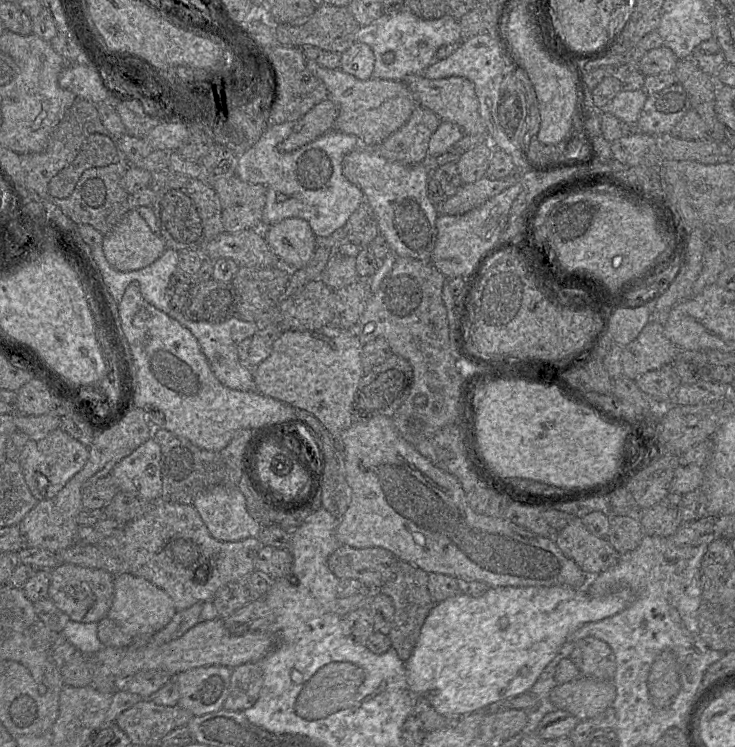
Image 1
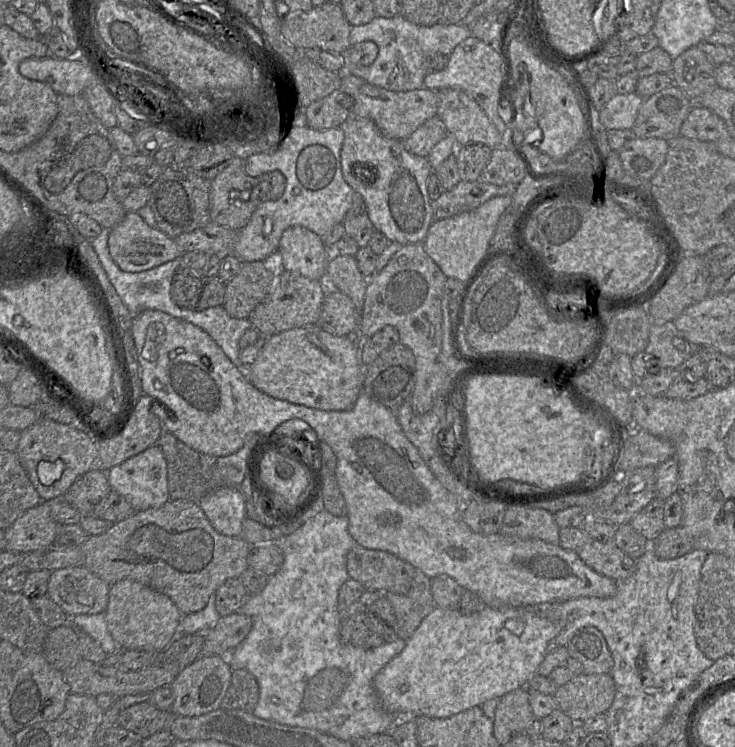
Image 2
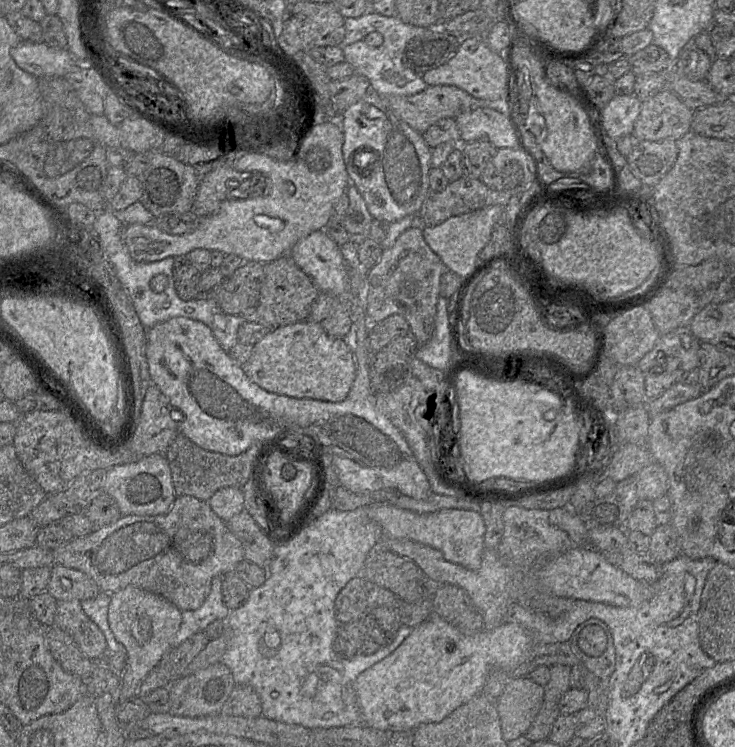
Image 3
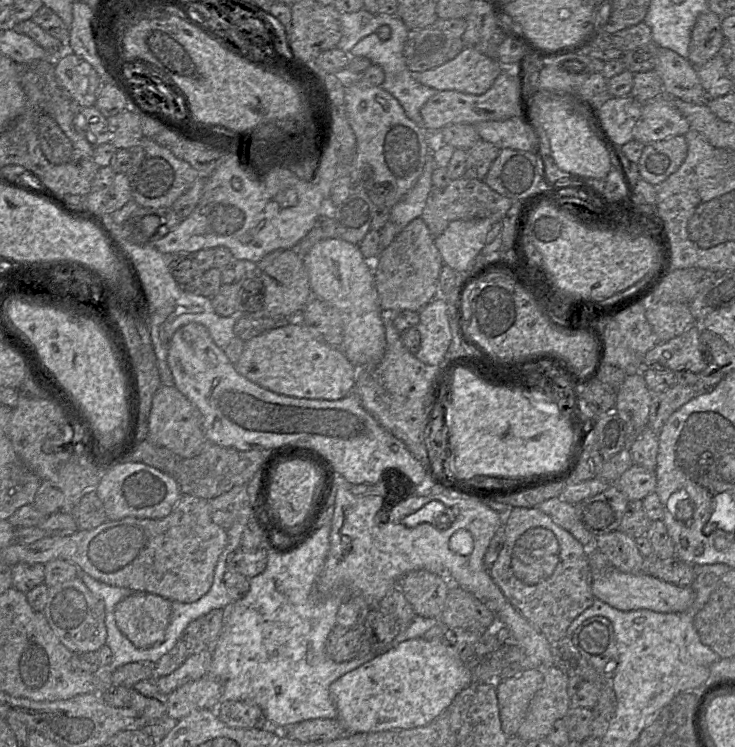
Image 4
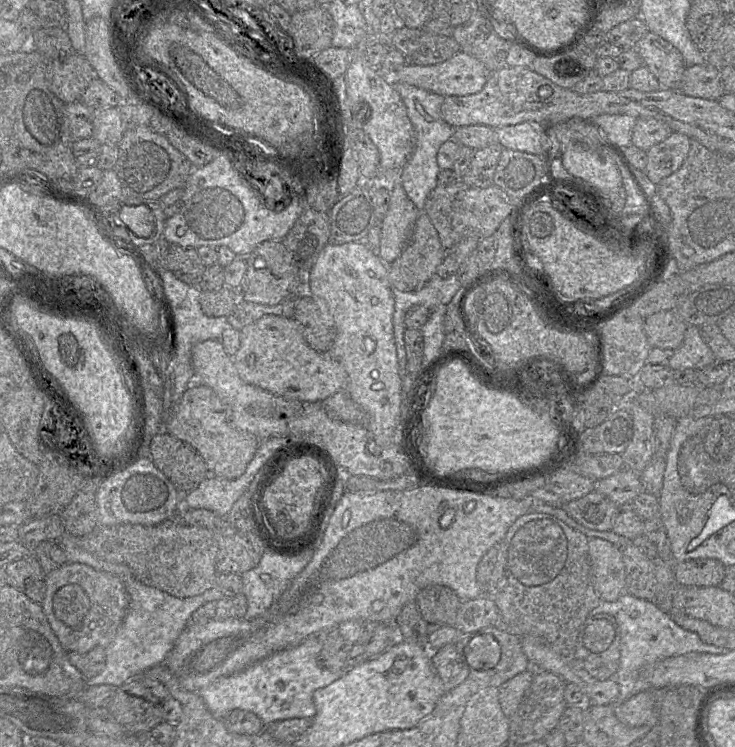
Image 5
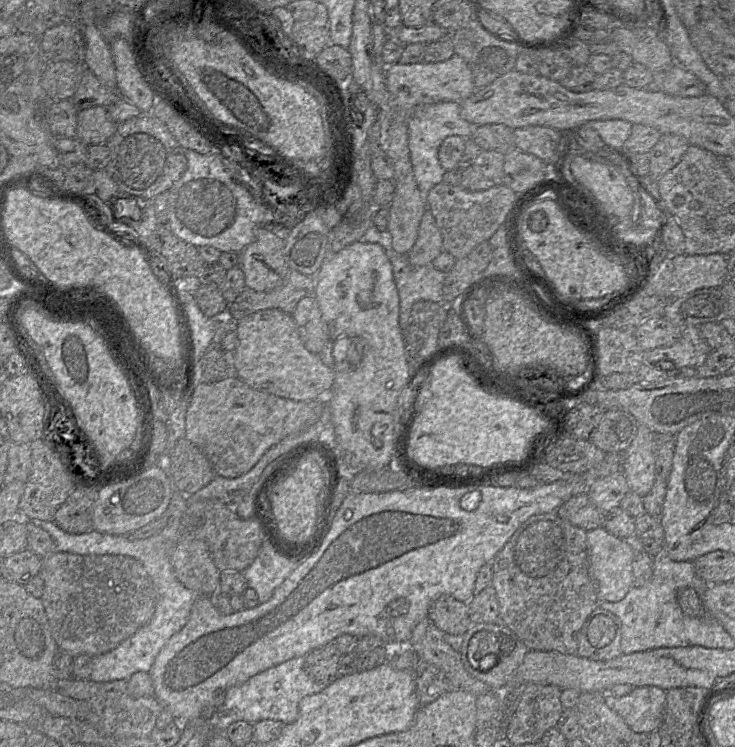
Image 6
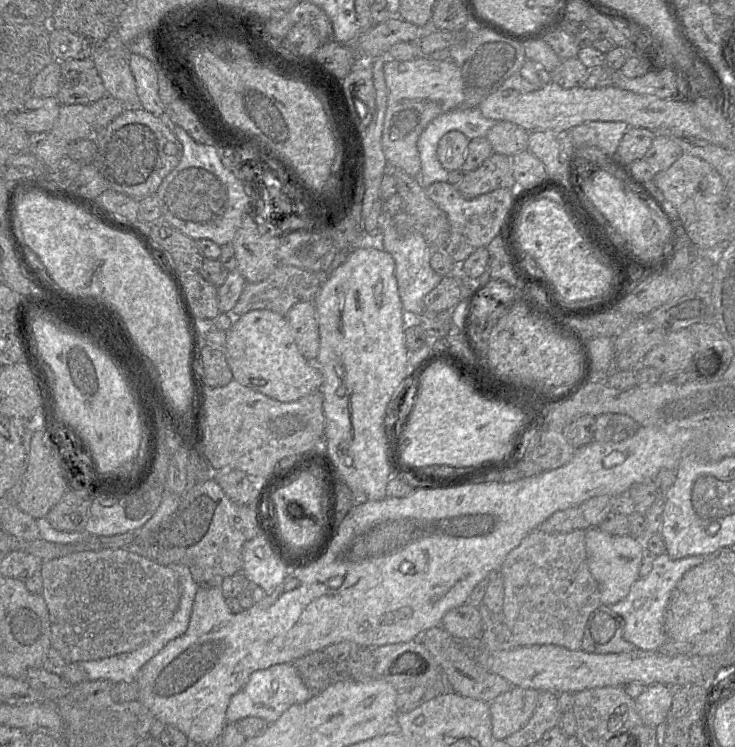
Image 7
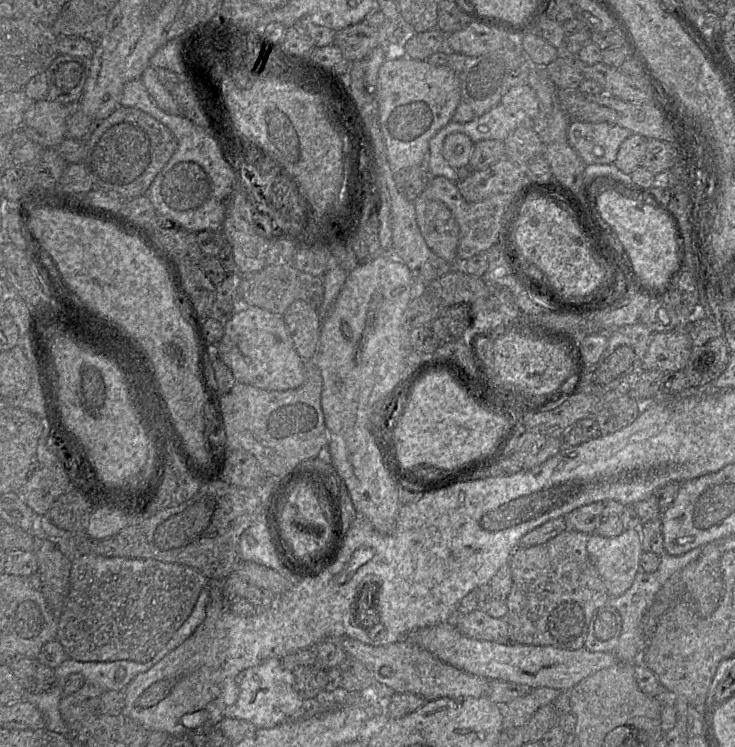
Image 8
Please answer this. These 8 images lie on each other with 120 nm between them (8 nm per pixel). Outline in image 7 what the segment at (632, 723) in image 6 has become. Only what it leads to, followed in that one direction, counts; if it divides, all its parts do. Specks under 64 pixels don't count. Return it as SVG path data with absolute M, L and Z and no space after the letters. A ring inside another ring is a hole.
M653 683L635 699L636 710L644 724L657 727L666 722L670 710L673 689L661 683Z

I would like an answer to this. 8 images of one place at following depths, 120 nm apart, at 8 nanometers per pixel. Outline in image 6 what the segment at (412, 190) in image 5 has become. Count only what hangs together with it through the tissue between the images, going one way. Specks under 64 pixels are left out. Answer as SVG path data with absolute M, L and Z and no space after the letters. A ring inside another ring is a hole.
M442 101L415 108L408 119L408 147L415 180L424 196L442 182L446 172L439 161L439 148L443 141L452 135L469 139L478 126L481 125L469 123L461 117L460 102Z

